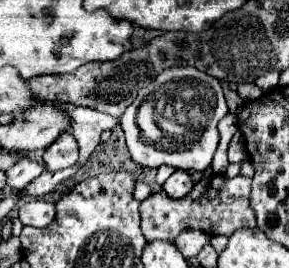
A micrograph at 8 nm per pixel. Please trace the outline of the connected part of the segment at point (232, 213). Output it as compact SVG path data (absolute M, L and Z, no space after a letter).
M236 175L236 177L222 177L222 191L212 189L206 179L198 181L194 189L182 197L182 199L172 199L164 191L152 193L148 199L140 203L140 213L142 213L142 233L146 241L174 241L182 231L188 229L198 229L208 235L226 235L230 237L236 229L242 227L256 227L256 217L254 211L250 209L248 197L250 197L250 177Z

